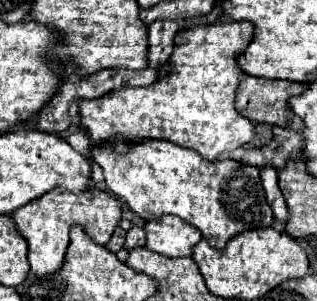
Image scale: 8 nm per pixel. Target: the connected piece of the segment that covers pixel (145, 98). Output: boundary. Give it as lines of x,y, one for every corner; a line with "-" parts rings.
216,22
208,26
192,26
180,30
176,34
176,46
170,56
172,70
168,72
166,78
146,88
122,88
96,100
80,100
80,118
84,128
90,132
92,144
100,144
116,136
122,136
126,140
158,138
158,140
174,142
184,148
192,148
204,160
214,162
222,154
232,152
242,144
250,142
256,136
254,132
256,124
238,114
238,110
234,108
234,100
236,100
236,88
244,78
244,72
238,66
238,54
246,50
252,38
254,38
254,24
248,22

